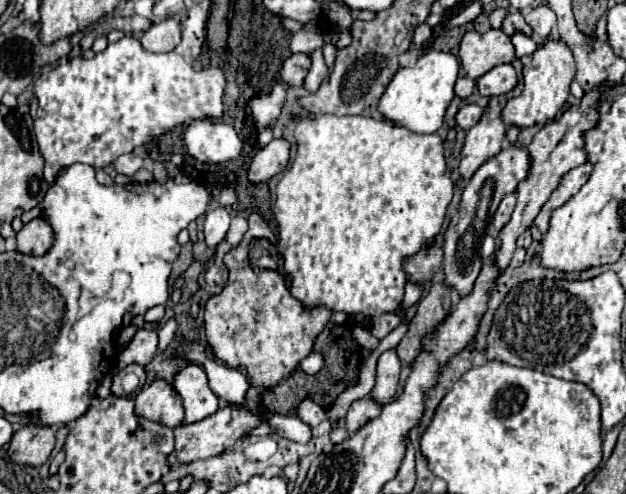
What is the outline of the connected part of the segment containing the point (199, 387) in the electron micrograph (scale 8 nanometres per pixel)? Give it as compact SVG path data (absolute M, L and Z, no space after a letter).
M188 364L174 378L174 390L180 394L186 408L186 424L198 422L218 410L218 398L208 386L206 372L202 366Z

